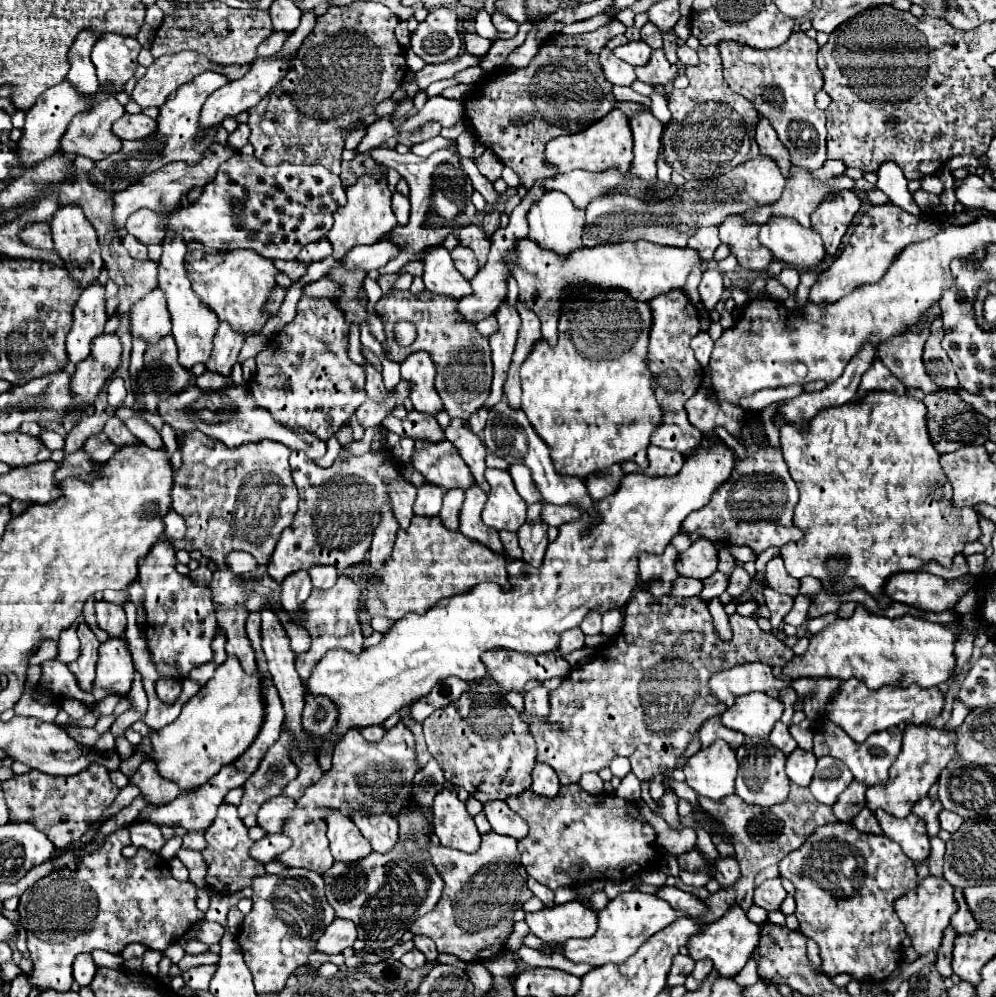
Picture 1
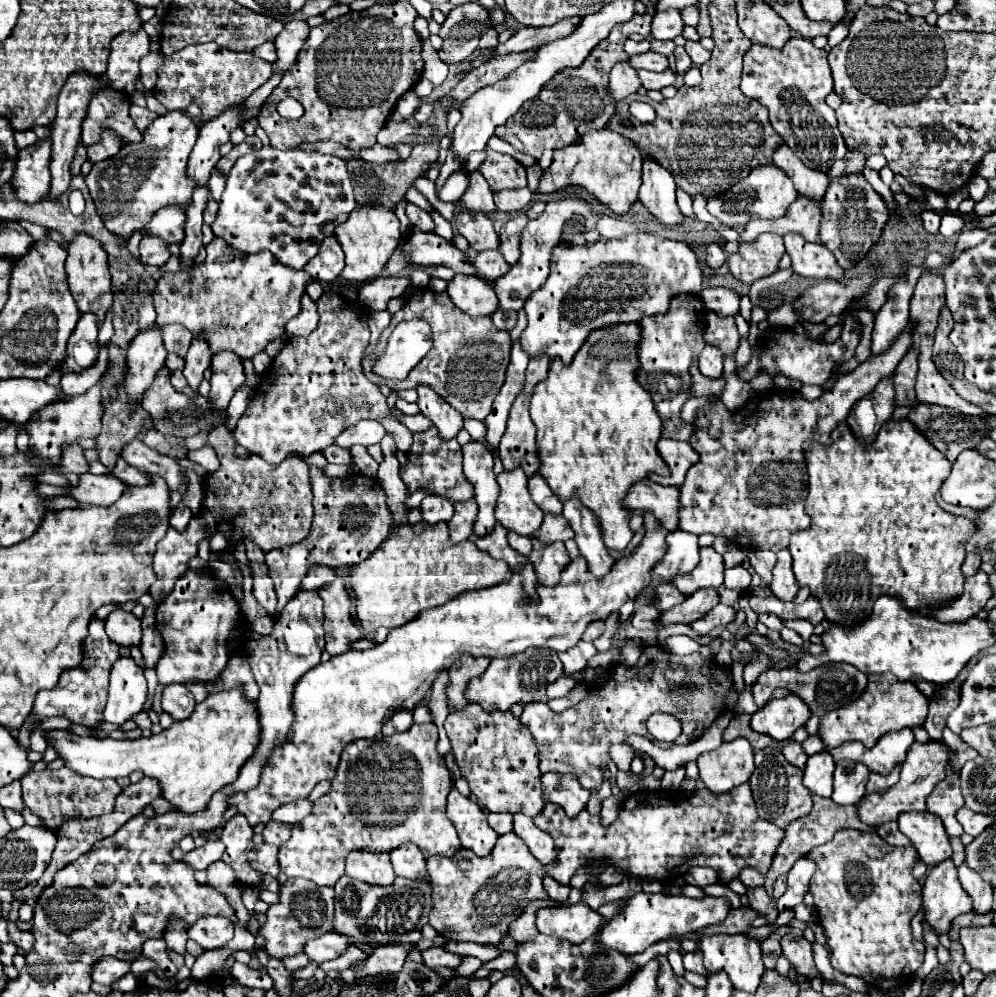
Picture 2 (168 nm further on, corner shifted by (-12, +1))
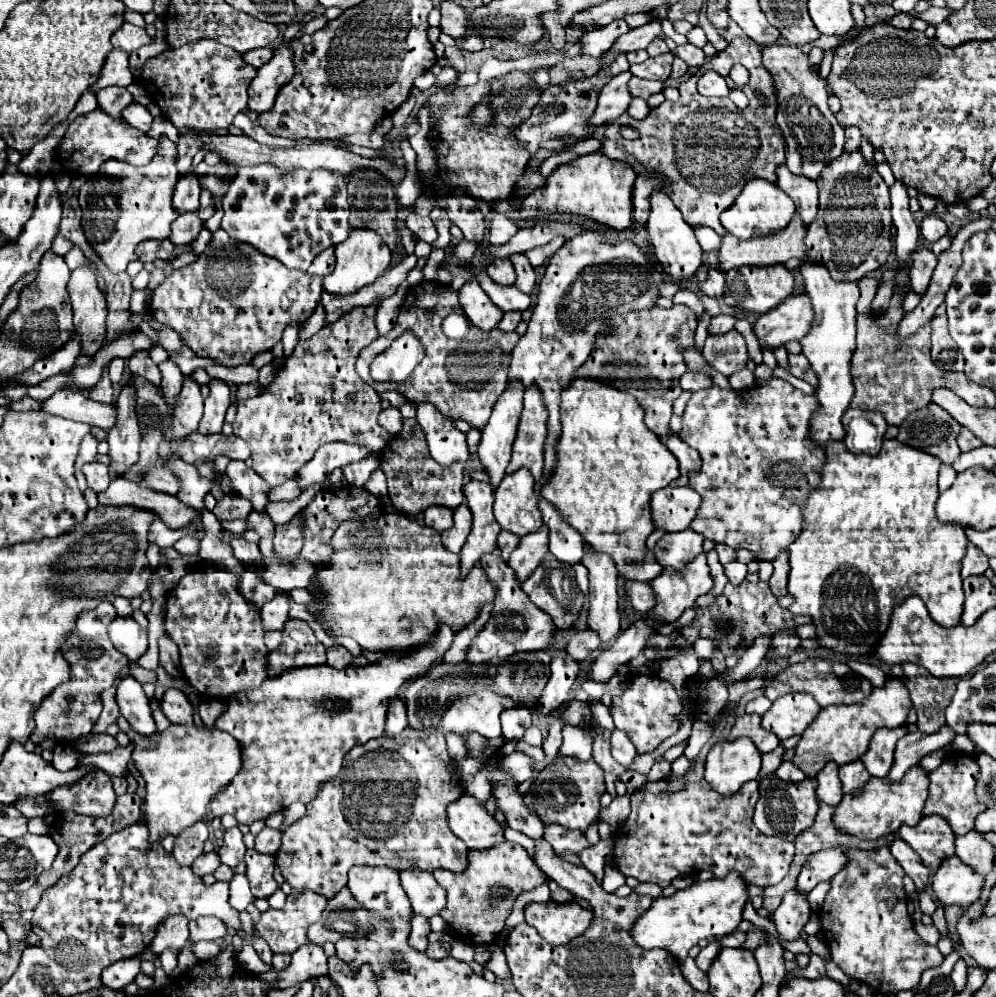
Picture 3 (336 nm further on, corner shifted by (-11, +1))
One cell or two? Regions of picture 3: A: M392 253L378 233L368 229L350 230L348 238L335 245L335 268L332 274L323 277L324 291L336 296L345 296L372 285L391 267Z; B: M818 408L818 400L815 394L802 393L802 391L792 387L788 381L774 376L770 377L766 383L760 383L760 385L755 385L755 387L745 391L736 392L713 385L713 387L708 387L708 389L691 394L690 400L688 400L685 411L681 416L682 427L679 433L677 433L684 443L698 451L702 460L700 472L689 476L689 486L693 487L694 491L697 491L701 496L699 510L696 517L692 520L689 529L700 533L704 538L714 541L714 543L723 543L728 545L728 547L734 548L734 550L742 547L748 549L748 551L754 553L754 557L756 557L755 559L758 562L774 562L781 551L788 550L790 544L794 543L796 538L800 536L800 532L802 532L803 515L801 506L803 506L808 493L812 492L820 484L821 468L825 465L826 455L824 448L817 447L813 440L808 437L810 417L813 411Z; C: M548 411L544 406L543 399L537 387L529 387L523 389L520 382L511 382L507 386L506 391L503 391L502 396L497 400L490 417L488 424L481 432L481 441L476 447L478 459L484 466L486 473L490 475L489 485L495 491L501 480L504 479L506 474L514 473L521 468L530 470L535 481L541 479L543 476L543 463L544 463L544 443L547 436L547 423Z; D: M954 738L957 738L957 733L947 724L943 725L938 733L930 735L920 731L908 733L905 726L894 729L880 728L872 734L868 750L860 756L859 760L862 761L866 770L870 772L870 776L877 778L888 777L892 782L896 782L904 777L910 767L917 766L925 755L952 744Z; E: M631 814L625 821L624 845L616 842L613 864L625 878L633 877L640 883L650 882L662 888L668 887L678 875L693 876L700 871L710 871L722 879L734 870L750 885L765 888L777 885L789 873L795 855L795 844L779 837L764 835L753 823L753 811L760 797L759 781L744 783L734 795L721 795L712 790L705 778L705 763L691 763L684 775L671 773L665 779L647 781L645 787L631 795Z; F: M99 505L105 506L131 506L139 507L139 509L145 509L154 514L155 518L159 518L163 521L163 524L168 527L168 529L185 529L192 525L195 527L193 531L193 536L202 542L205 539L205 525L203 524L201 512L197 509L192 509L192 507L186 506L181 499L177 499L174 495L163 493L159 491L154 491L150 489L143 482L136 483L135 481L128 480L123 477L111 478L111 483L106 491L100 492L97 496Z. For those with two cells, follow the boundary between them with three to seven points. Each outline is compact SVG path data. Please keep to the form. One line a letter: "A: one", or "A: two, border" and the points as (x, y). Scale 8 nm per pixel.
A: one
B: one
C: two, border (525, 389), (523, 391), (522, 409), (516, 427), (509, 463), (505, 468), (507, 473)
D: two, border (906, 731), (895, 744), (893, 763), (888, 771), (888, 776)
E: one
F: one

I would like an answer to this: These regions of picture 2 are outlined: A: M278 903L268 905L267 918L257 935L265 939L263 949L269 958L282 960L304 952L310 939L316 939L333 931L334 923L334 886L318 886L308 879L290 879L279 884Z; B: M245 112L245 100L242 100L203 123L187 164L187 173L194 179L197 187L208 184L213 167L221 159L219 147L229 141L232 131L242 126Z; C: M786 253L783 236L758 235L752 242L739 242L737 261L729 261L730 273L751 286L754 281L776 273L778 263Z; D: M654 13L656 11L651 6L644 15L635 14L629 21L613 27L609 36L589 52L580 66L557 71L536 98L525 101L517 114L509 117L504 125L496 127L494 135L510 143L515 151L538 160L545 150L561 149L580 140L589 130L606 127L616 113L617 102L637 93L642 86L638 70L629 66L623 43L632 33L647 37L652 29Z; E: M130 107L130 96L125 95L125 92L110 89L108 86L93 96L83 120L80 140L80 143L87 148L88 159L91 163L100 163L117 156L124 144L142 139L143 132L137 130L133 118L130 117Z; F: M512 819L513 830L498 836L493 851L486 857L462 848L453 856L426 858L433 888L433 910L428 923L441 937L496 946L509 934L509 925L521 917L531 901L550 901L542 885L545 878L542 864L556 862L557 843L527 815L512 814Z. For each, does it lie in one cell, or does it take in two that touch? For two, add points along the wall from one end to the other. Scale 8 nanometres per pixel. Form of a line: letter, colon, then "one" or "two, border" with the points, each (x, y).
A: one
B: one
C: one
D: two, border (627, 60), (619, 60), (610, 69), (608, 74), (607, 87), (609, 96), (615, 104)
E: two, border (124, 143), (110, 129), (106, 128), (101, 133), (101, 137), (87, 148)
F: two, border (513, 830), (528, 850), (542, 863)

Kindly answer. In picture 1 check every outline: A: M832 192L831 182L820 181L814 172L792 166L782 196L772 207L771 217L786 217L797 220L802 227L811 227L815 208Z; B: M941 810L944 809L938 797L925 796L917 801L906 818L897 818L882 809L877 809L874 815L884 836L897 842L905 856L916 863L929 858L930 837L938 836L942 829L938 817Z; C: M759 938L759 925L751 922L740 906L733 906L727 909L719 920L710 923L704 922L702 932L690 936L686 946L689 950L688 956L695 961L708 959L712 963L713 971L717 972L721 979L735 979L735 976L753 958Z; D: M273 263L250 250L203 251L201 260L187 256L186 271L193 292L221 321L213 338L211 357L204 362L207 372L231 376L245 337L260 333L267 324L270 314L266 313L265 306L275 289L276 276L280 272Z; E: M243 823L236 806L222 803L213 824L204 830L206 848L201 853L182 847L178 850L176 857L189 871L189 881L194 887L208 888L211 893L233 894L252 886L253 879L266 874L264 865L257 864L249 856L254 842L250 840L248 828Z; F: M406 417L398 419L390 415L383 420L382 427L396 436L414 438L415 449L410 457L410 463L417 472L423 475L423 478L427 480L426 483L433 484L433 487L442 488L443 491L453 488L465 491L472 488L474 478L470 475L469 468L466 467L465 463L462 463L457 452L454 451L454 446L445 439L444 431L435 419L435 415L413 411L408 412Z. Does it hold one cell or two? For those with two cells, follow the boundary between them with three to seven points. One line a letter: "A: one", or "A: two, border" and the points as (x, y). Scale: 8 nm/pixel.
A: one
B: two, border (911, 813), (917, 815), (925, 823), (926, 832), (930, 836)
C: one
D: two, border (221, 322), (225, 321), (232, 329), (244, 337)
E: two, border (201, 853), (207, 866), (205, 877), (207, 887)
F: two, border (414, 439), (416, 437), (430, 441), (444, 439)

